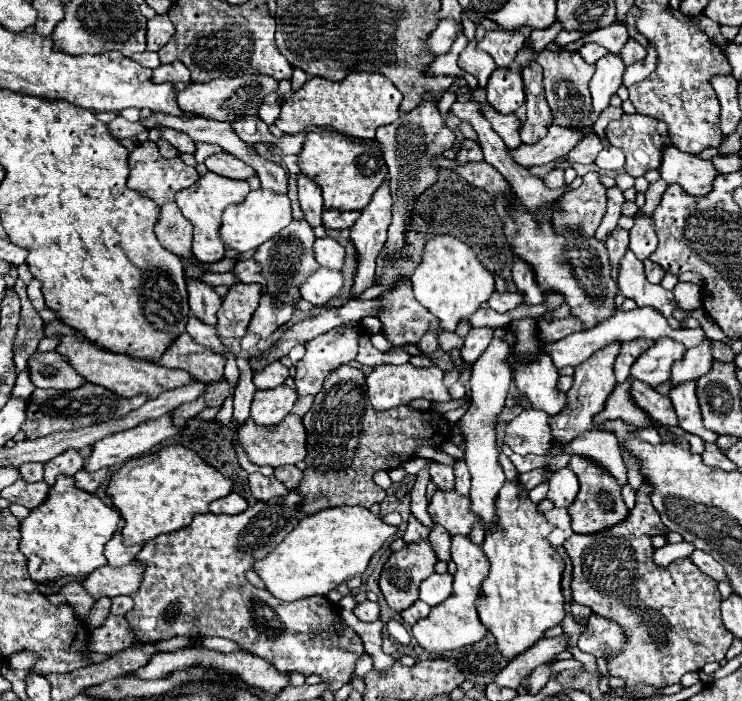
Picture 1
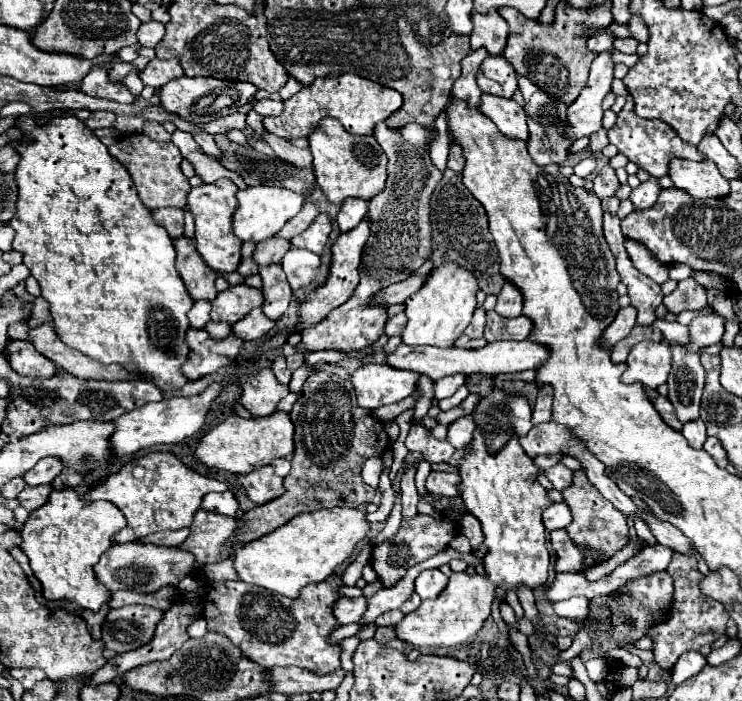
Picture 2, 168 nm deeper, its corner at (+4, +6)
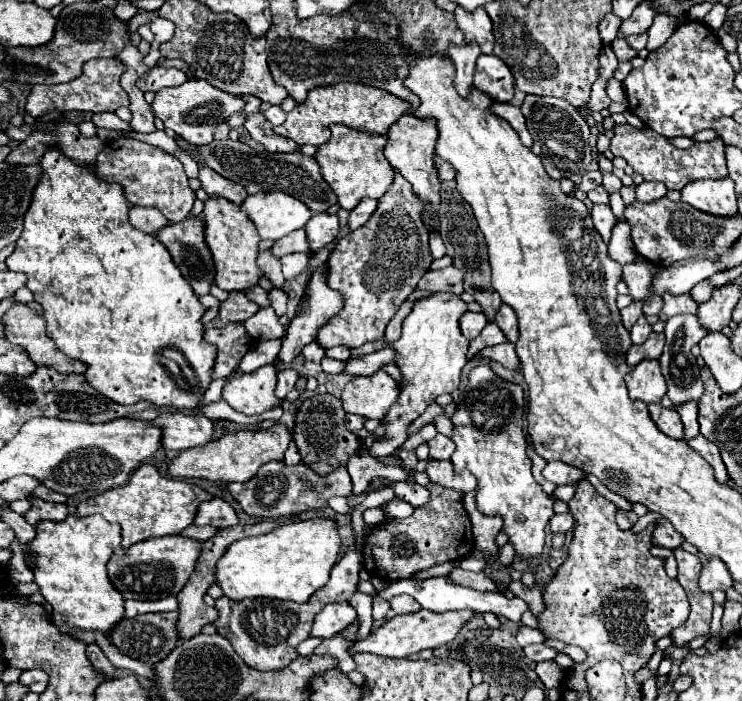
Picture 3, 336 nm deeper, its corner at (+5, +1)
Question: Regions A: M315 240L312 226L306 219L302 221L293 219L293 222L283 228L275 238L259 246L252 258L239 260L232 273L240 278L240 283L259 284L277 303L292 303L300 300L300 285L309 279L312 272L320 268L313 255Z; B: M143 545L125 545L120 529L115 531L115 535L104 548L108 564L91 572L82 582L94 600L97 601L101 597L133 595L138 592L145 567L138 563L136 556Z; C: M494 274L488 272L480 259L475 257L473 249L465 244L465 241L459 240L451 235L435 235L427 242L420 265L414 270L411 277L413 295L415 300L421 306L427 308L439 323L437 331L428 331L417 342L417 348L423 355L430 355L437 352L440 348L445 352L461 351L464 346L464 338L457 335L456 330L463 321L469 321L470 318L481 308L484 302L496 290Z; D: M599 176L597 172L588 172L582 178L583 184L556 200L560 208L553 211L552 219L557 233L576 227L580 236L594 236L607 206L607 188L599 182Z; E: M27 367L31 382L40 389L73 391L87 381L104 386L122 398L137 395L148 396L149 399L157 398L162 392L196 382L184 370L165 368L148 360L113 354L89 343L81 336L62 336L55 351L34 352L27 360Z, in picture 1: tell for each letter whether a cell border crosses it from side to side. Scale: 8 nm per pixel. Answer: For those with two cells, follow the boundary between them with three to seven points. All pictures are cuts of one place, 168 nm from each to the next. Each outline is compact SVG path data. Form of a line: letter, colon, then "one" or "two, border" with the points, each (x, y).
A: two, border (252, 258), (261, 265), (261, 274), (265, 281), (263, 288)
B: two, border (135, 559), (118, 567), (108, 564)
C: two, border (455, 333), (443, 331), (437, 338), (440, 347)
D: one
E: two, border (53, 351), (56, 351), (85, 380)

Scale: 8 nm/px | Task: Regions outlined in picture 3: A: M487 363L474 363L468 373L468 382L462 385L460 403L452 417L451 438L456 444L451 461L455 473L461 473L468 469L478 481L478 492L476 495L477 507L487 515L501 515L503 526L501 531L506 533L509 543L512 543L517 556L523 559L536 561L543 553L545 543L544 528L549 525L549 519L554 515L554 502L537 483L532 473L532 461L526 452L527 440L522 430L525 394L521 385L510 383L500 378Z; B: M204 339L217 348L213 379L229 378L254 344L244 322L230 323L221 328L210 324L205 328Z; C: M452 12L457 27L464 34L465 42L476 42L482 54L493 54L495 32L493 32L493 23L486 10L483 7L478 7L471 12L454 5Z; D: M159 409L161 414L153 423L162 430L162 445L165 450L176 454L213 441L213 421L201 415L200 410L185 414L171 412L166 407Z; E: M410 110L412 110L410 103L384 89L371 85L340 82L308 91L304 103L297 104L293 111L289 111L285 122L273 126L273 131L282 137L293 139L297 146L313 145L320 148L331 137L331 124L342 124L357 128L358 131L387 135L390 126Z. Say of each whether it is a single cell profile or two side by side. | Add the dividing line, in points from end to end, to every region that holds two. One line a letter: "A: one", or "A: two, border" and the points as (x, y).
A: one
B: one
C: one
D: one
E: one

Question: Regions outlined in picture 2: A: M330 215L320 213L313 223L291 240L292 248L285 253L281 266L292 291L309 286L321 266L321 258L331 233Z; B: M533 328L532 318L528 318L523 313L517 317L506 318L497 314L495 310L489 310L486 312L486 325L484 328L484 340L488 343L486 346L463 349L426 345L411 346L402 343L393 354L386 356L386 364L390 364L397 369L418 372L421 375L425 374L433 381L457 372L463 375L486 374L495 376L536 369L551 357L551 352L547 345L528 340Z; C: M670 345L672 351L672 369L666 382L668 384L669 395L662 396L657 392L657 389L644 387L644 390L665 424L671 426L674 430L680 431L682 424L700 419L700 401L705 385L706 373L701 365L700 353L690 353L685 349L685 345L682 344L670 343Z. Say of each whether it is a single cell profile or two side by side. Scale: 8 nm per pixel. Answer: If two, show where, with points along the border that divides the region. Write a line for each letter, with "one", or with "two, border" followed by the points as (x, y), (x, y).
A: two, border (292, 247), (308, 249), (319, 256)
B: two, border (527, 339), (495, 340), (488, 343)
C: two, border (666, 396), (673, 406), (676, 418), (681, 424)

